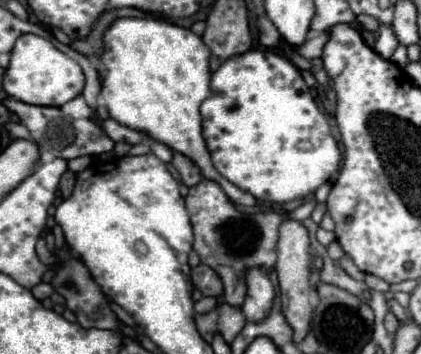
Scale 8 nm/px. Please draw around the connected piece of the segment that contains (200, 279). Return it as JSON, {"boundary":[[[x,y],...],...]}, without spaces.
{"boundary":[[[198,264],[196,268],[192,268],[190,278],[194,288],[200,290],[202,296],[220,296],[224,292],[220,276],[206,264]]]}

